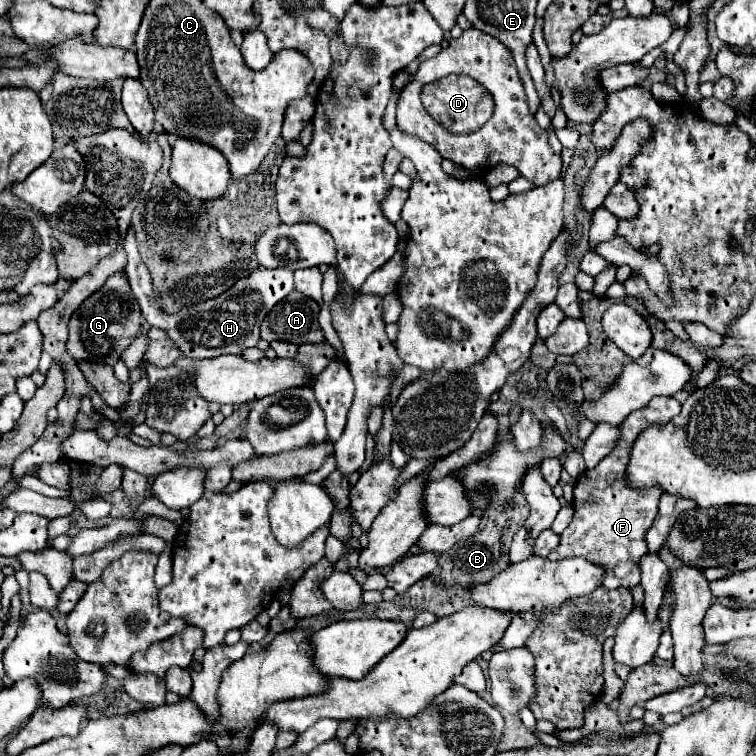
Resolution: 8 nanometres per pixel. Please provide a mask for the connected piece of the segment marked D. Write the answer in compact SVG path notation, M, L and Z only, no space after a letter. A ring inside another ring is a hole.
M445 76L433 84L427 84L421 92L421 100L429 116L433 116L433 120L437 120L445 130L453 134L477 132L489 120L489 116L493 116L495 110L493 96L483 88L483 84L469 76Z

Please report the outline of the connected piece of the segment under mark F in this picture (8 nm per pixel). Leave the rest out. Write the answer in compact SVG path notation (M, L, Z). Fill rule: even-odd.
M653 398L645 408L639 408L637 412L631 412L625 422L619 426L619 440L615 442L613 450L593 468L593 470L585 470L579 478L577 484L573 488L573 520L567 526L567 530L561 532L561 542L559 546L547 556L549 560L563 560L563 558L575 558L575 556L583 556L585 560L599 564L605 574L601 580L601 586L607 590L615 590L615 588L633 588L639 584L641 572L639 572L639 560L641 556L645 556L649 552L647 548L647 540L645 534L649 532L649 526L653 524L655 516L657 516L657 502L663 494L661 488L635 488L627 482L627 462L629 462L629 452L633 448L633 442L637 440L637 436L647 430L649 426L663 426L667 424L673 416L677 416L681 412L681 404L675 398Z

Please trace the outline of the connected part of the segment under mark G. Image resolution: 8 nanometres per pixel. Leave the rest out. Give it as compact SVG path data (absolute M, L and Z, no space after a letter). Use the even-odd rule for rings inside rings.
M117 272L73 312L69 320L67 352L71 352L75 360L91 360L113 366L121 358L123 350L141 334L141 328L143 316L139 312L139 304L131 294L125 272Z

